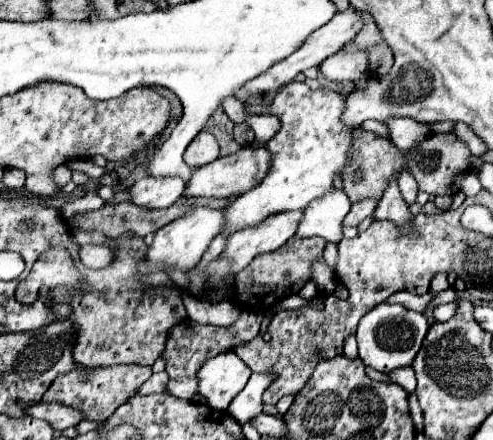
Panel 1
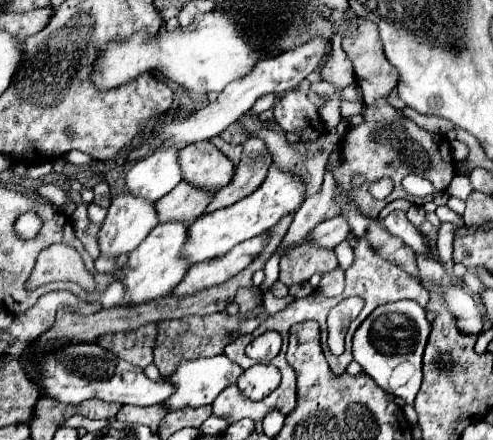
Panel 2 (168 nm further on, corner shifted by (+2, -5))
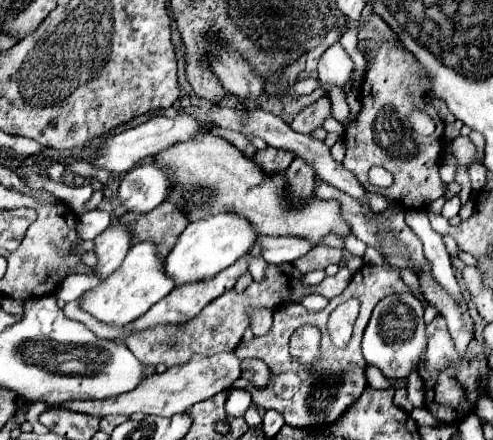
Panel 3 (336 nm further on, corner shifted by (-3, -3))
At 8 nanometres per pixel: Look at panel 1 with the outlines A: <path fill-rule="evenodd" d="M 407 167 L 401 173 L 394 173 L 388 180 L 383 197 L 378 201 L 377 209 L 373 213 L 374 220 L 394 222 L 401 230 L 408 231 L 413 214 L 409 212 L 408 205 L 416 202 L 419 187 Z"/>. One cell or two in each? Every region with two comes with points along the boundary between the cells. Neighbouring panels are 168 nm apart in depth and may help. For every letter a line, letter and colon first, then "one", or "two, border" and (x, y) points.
A: two, border (398, 174), (396, 185), (407, 205)

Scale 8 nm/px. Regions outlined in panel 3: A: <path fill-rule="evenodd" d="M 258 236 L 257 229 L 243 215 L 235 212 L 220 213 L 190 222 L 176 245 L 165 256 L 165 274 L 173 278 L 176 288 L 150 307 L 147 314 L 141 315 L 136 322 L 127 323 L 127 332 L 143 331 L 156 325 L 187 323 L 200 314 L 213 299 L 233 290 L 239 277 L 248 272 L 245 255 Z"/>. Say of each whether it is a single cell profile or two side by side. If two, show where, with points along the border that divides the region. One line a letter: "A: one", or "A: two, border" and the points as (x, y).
A: two, border (244, 256), (240, 256), (232, 264), (208, 278), (184, 282), (177, 286)

